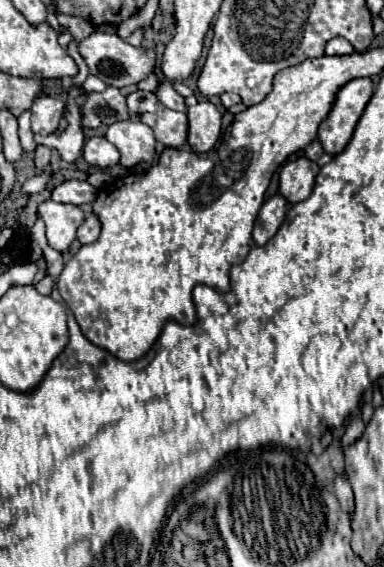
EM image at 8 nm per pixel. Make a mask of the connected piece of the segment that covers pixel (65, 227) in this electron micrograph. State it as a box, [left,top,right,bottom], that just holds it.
[37,200,83,252]

